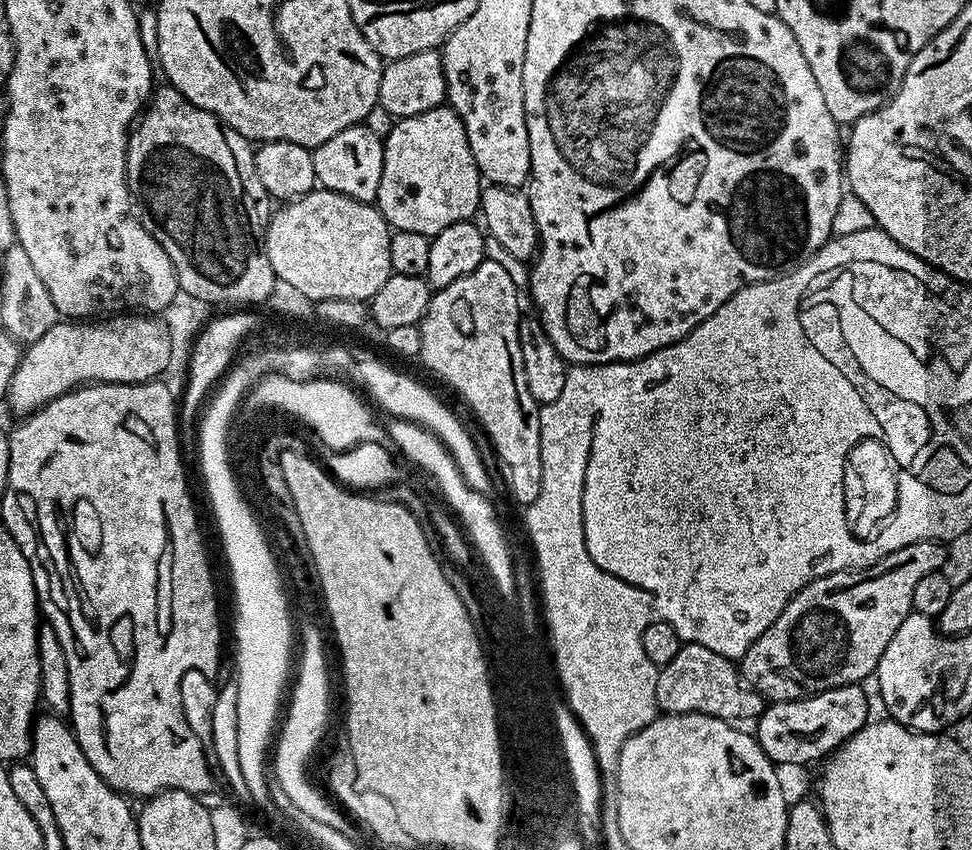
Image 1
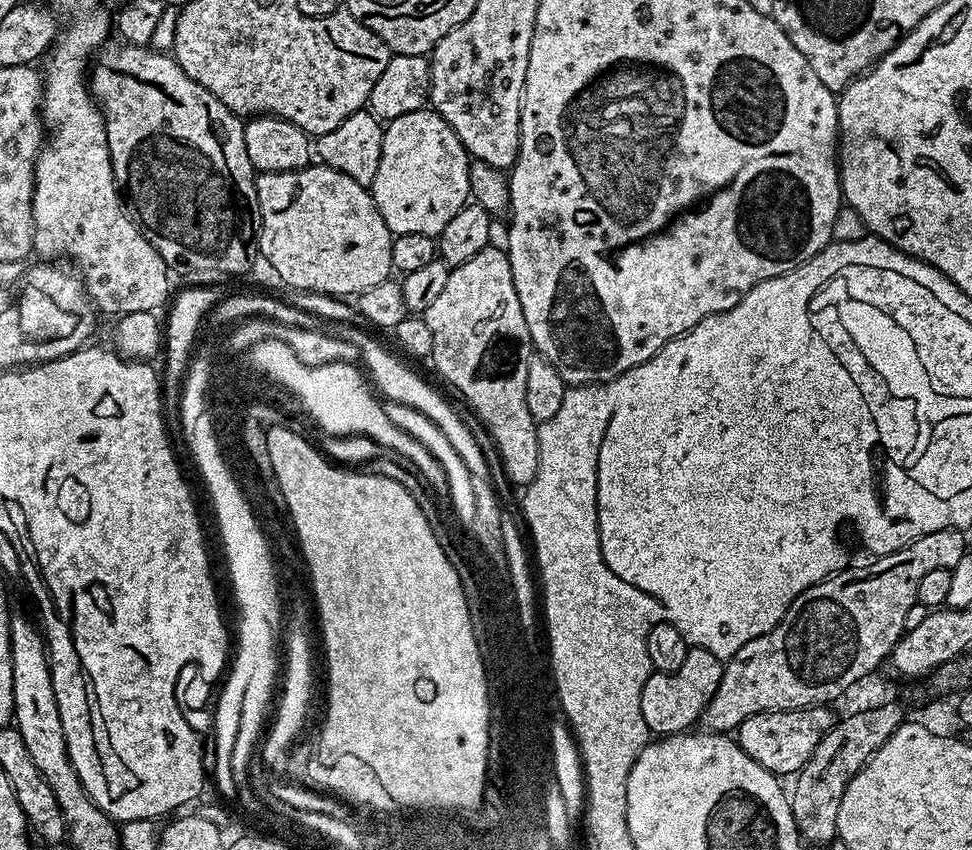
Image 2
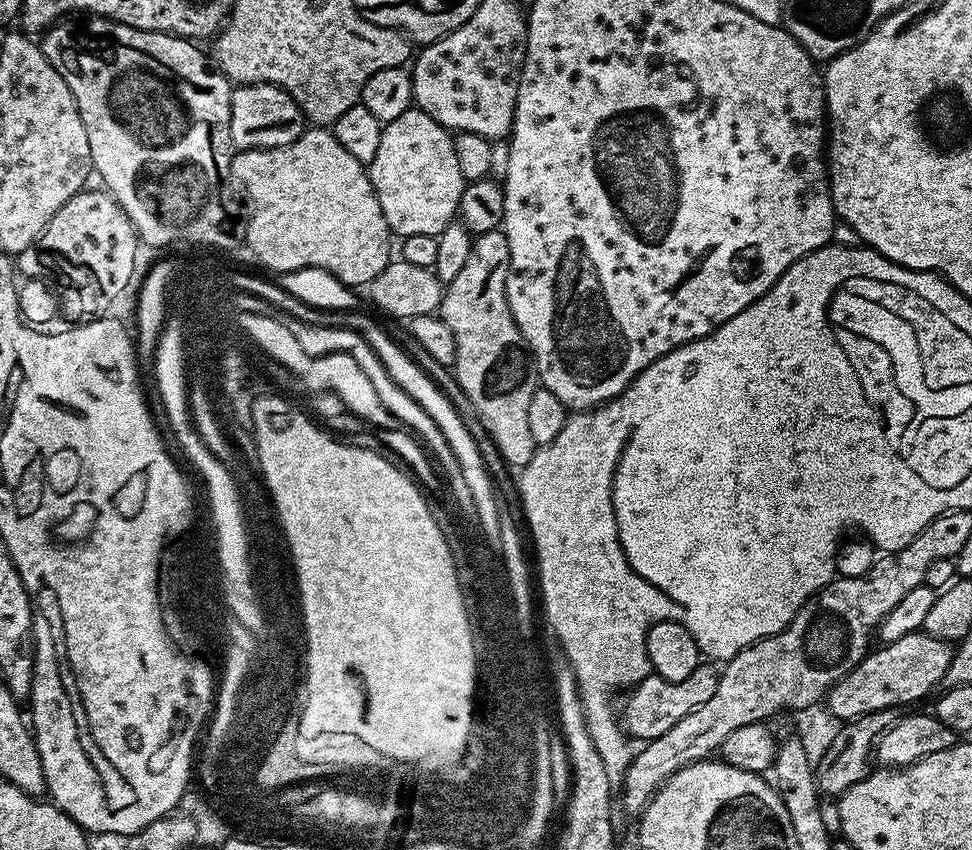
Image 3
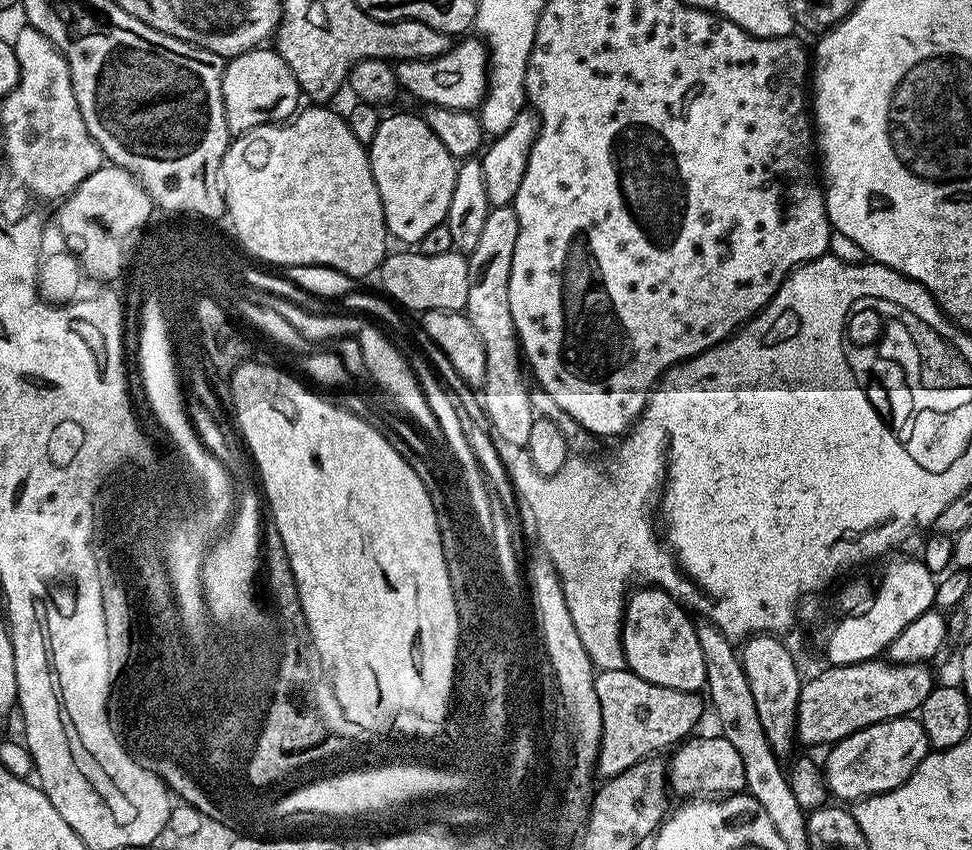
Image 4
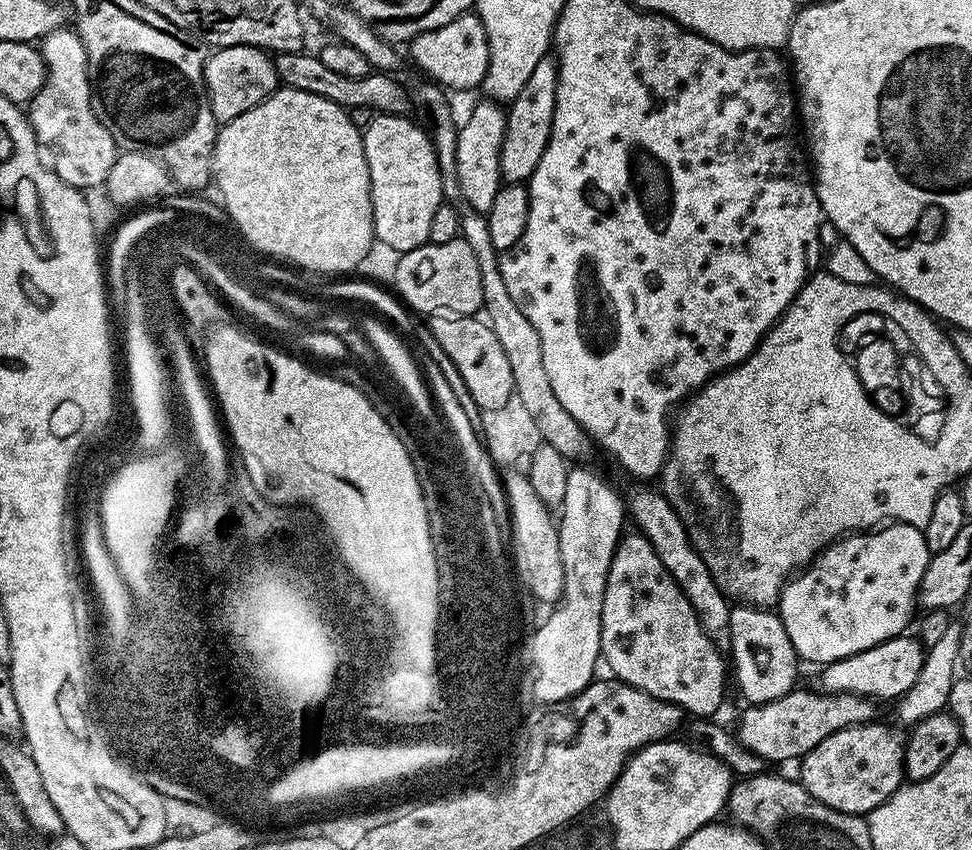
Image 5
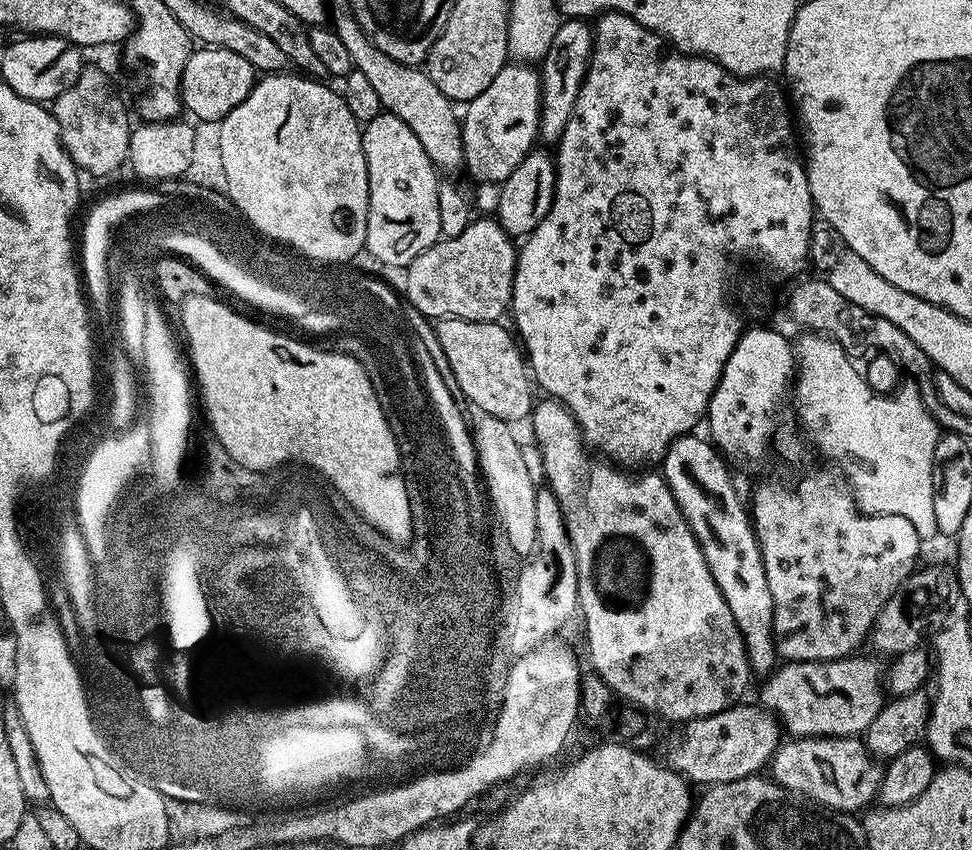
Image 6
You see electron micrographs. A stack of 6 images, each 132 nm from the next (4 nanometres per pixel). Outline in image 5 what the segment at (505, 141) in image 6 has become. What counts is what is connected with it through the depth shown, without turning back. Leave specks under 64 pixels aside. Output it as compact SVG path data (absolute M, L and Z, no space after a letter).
M481 99L481 104L476 104L472 108L472 113L465 118L464 124L459 125L456 134L456 177L460 187L459 199L465 200L463 203L476 212L487 213L490 206L494 206L494 194L502 186L500 179L500 151L502 150L502 138L506 134L506 122L508 117L505 109L499 103L491 99Z

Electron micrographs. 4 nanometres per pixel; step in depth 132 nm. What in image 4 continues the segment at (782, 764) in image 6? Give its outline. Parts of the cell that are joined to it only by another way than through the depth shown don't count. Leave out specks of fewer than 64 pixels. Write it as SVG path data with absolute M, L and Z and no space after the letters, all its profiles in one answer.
M915 715L866 726L831 745L829 756L822 765L828 791L840 802L857 802L868 796L882 795L906 783L929 751L926 730L922 730Z

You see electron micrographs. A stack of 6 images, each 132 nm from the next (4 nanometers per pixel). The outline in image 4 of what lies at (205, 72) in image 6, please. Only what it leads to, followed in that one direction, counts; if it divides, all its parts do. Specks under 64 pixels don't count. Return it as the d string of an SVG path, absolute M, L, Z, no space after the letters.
M272 46L251 48L249 52L231 57L224 66L222 94L226 122L232 134L249 132L267 124L283 124L291 120L302 107L300 83Z

